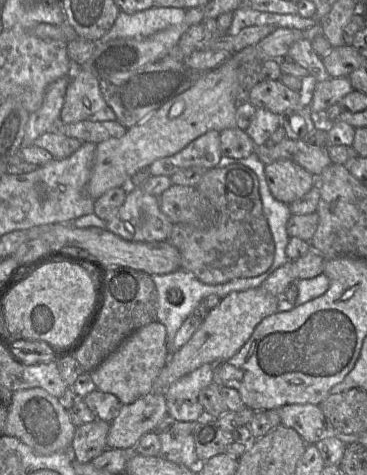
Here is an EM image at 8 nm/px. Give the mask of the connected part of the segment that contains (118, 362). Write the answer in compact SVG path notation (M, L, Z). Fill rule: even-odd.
M156 320L126 337L90 376L97 390L115 395L123 405L130 404L154 390L154 382L169 357L166 327Z

